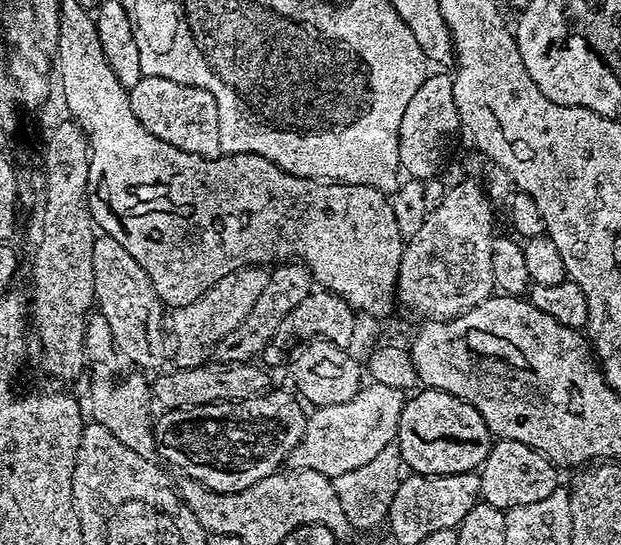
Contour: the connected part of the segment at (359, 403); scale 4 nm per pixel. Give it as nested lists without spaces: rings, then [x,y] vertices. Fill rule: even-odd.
[[[370,380],[361,383],[353,391],[357,391],[353,396],[348,396],[345,400],[336,400],[333,404],[324,404],[316,413],[313,411],[308,418],[306,440],[325,448],[332,456],[338,455],[339,452],[364,448],[367,444],[372,450],[391,445],[398,436],[406,392],[388,380]]]

